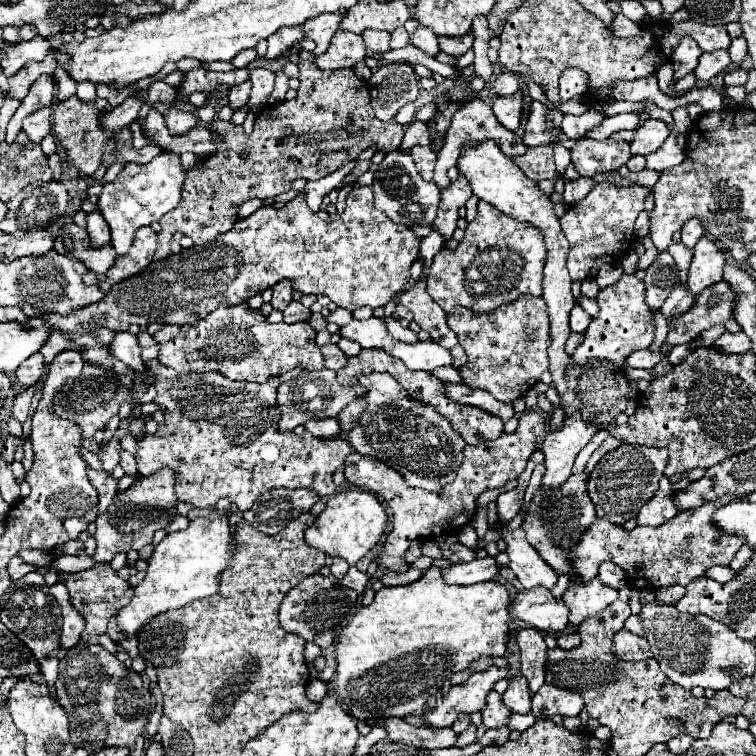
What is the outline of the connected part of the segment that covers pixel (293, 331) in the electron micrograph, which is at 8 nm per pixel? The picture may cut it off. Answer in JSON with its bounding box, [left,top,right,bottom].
[158,304,324,382]

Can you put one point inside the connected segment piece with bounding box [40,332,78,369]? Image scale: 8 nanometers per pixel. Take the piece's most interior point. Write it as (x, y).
(57, 342)

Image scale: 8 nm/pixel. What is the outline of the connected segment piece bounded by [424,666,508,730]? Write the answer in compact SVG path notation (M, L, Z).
M488 668L486 672L476 672L462 684L450 686L448 694L444 694L434 708L424 712L424 726L430 728L450 728L454 718L464 712L480 712L482 706L486 706L486 696L492 690L492 686L500 680L506 678L508 668Z

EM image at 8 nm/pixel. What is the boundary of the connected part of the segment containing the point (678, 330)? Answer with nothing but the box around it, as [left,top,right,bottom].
[664,280,736,350]

